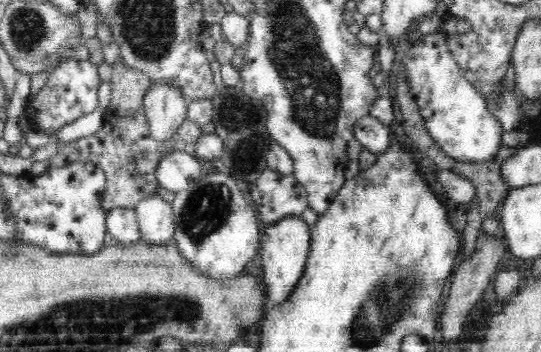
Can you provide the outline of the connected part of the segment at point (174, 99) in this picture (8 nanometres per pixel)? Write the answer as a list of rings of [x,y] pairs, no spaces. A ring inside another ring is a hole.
[[[156,81],[150,84],[142,106],[147,115],[147,124],[150,124],[150,135],[155,140],[168,140],[176,132],[176,128],[186,120],[188,104],[189,101],[183,97],[183,92],[180,92],[179,85],[174,81],[165,81],[164,84]]]

